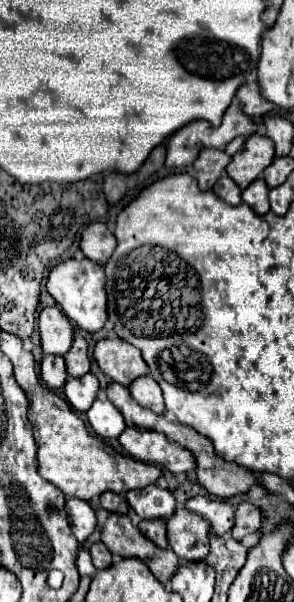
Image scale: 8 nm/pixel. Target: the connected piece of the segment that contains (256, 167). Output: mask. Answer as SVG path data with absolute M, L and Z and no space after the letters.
M254 134L244 142L244 148L234 154L226 172L238 188L246 188L254 182L264 168L274 160L274 142L268 136Z

